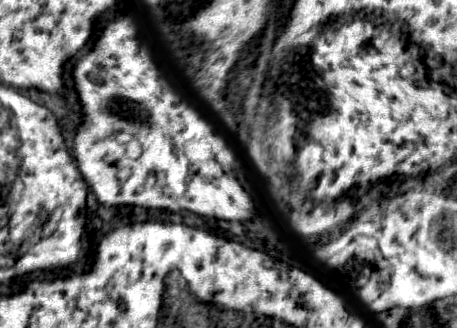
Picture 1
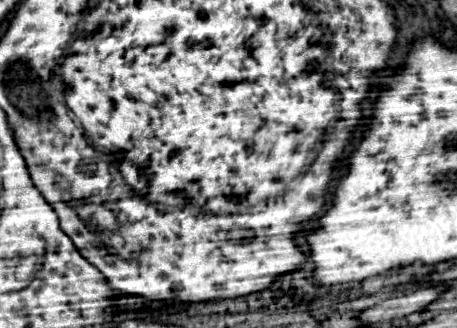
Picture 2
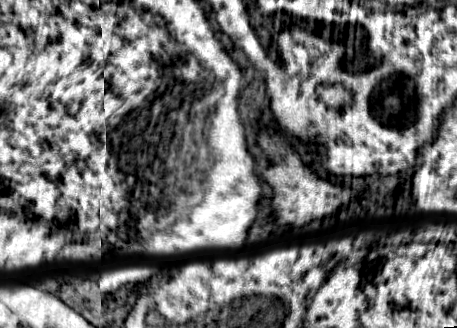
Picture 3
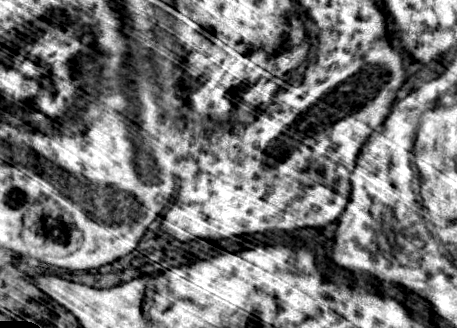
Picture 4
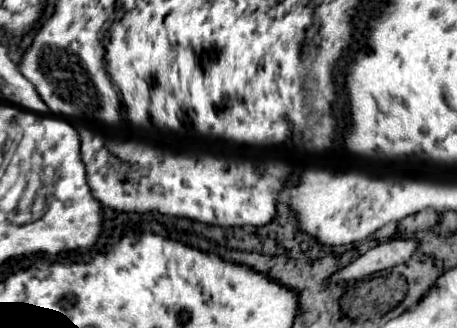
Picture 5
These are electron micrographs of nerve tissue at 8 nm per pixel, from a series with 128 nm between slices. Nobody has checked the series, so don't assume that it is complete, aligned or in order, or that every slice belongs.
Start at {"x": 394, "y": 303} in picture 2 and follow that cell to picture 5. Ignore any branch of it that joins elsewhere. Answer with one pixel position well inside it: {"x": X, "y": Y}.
{"x": 382, "y": 257}

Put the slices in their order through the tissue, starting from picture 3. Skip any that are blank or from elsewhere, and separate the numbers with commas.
3, 1, 4, 5, 2

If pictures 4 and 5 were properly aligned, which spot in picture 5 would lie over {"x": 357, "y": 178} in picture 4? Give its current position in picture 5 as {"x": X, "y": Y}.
{"x": 66, "y": 138}

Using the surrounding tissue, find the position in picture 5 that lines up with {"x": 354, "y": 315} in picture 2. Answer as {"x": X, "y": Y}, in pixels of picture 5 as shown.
{"x": 378, "y": 252}

